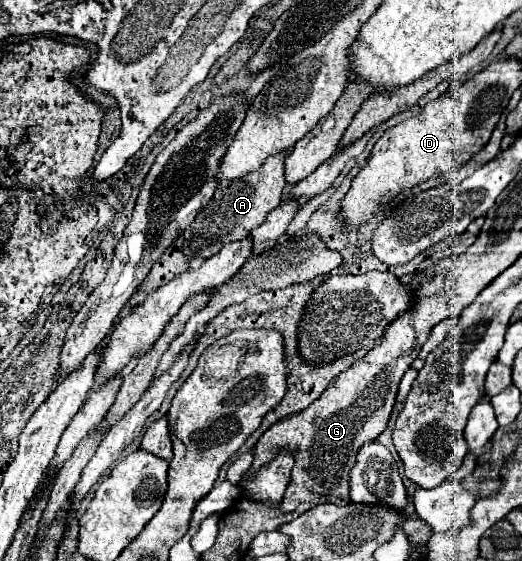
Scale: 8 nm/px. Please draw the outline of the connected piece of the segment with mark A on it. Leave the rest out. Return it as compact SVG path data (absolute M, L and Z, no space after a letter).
M290 151L286 153L274 153L274 157L268 157L264 161L264 165L260 165L254 173L246 173L246 177L240 177L238 181L230 181L230 185L222 185L218 187L214 199L196 215L194 223L190 227L186 227L184 231L184 253L188 257L200 257L200 259L208 259L212 255L216 255L226 243L232 241L240 241L244 237L248 237L248 233L262 225L262 221L266 221L266 215L276 209L282 203L282 191L288 185L284 179L284 159L290 155Z

